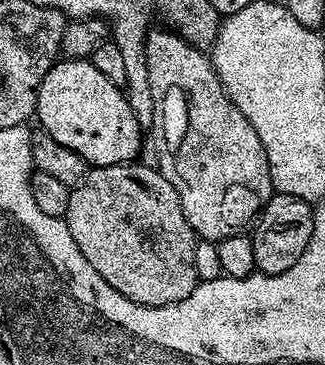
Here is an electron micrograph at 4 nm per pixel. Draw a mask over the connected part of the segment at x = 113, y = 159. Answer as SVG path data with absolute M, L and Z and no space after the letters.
M57 60L54 61L53 66L47 72L47 76L43 76L43 80L37 89L37 112L35 115L40 129L46 130L51 136L55 136L55 140L59 140L59 144L64 144L66 148L71 148L75 152L79 152L79 156L83 156L86 163L90 167L95 166L123 166L134 161L133 158L141 150L141 134L143 134L143 127L135 120L135 112L131 112L131 104L125 98L124 89L118 83L107 80L107 76L103 76L103 72L99 72L99 68L93 66L92 61L89 60Z

